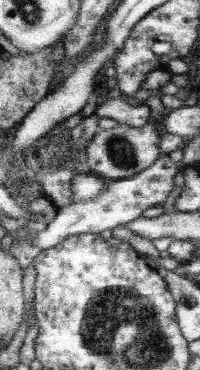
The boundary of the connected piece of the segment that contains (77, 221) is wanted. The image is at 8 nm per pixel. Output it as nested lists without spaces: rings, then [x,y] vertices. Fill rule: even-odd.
[[[161,153],[155,165],[147,168],[139,175],[129,179],[109,180],[107,189],[91,201],[79,201],[58,208],[53,221],[45,230],[39,231],[32,239],[32,246],[40,250],[57,247],[63,240],[73,235],[98,234],[107,235],[116,226],[124,226],[137,220],[147,208],[164,205],[175,187],[174,178],[178,173],[178,164],[173,162],[169,154]]]

